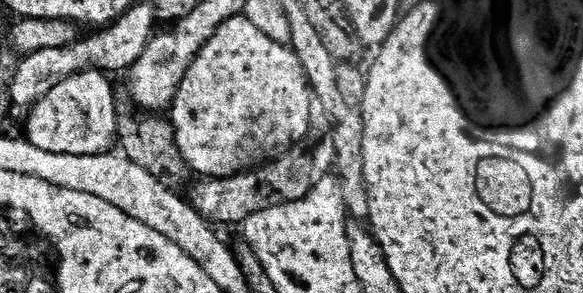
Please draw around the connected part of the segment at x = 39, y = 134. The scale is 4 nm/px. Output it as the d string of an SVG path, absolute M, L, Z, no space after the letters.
M99 69L80 71L74 77L62 80L46 97L42 97L27 112L26 137L46 153L71 155L103 155L113 150L116 138L116 104L118 95L112 92L107 74Z

